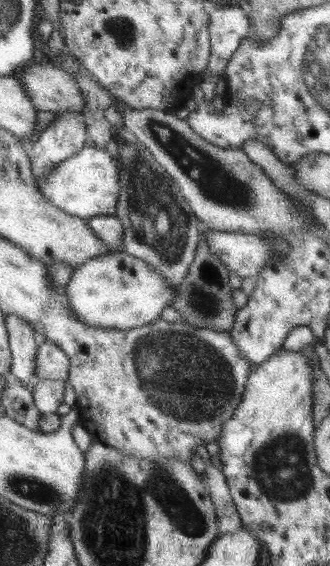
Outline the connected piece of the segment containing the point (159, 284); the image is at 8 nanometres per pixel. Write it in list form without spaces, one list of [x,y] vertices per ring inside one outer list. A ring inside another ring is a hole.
[[[123,250],[95,256],[77,266],[64,291],[68,299],[69,310],[80,323],[117,330],[129,330],[158,320],[158,315],[166,306],[171,305],[176,294],[176,288],[169,286],[165,278],[150,268],[147,262]]]

